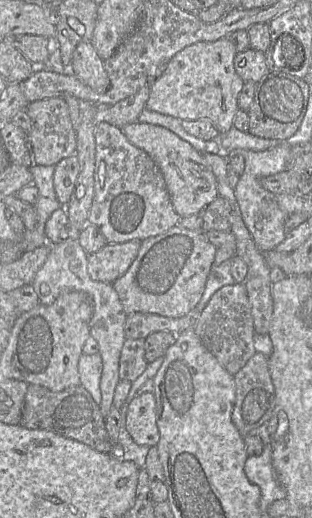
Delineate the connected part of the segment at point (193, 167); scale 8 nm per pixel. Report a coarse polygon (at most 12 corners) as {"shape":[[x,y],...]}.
{"shape":[[121,128],[164,178],[180,218],[218,196],[203,154],[169,129]]}

